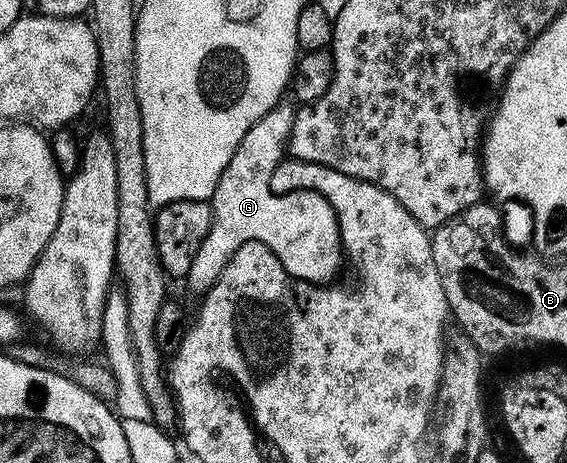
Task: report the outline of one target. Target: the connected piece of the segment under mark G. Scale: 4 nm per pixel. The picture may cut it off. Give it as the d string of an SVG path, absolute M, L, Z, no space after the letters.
M287 102L275 104L250 130L246 130L246 138L238 142L238 150L234 150L234 158L226 162L226 170L222 170L222 178L218 178L218 186L214 186L214 194L210 201L212 205L212 221L210 222L210 234L202 238L202 246L198 246L198 254L194 254L194 262L190 266L186 283L192 292L203 294L209 292L218 282L222 270L234 258L234 254L244 244L255 240L262 246L269 248L282 262L282 266L288 271L293 280L303 282L305 285L327 285L327 280L332 280L340 272L340 267L346 264L344 243L340 237L340 227L334 206L322 194L317 192L275 192L270 190L270 178L280 161L285 159L288 139L294 126L296 108Z

